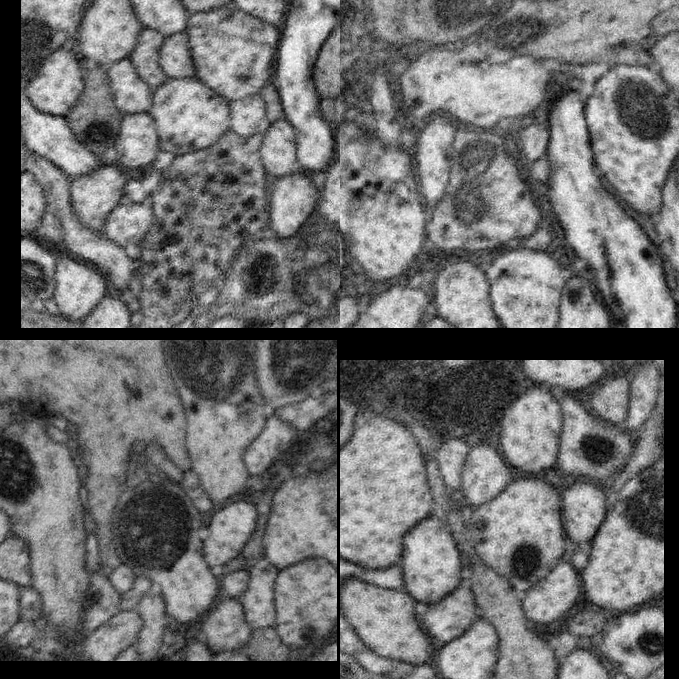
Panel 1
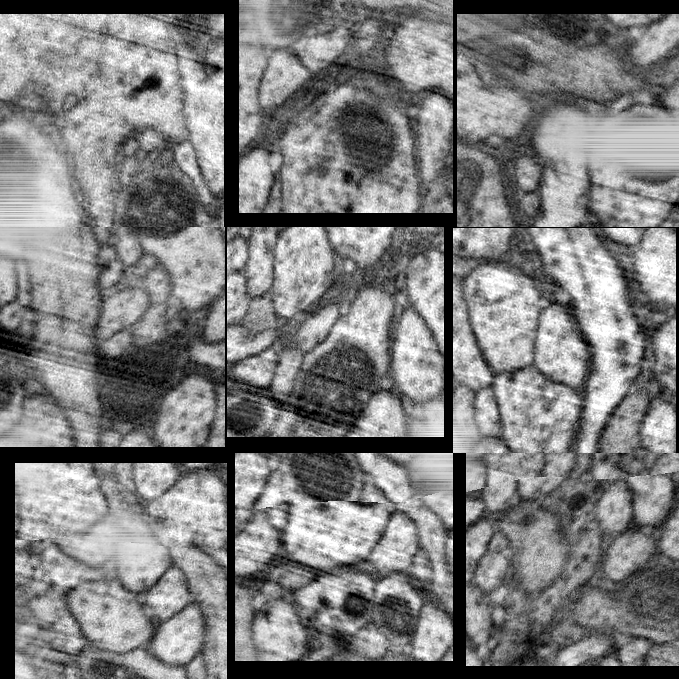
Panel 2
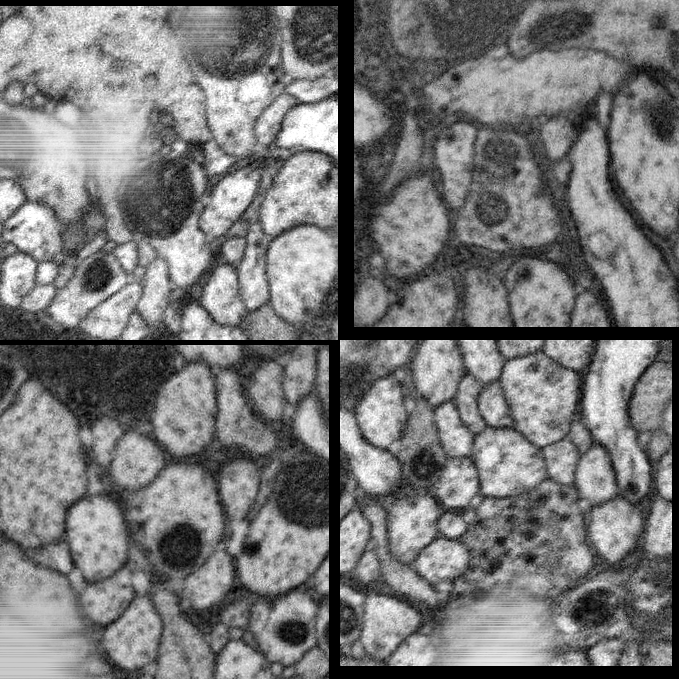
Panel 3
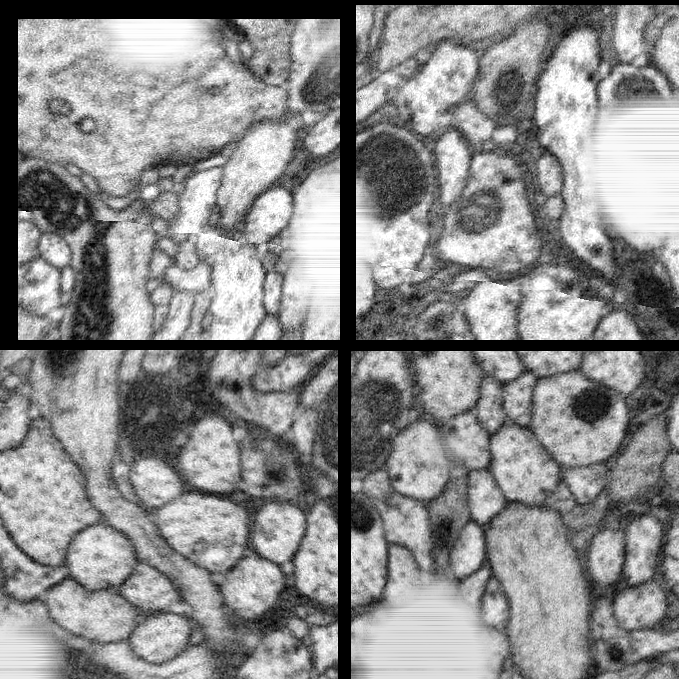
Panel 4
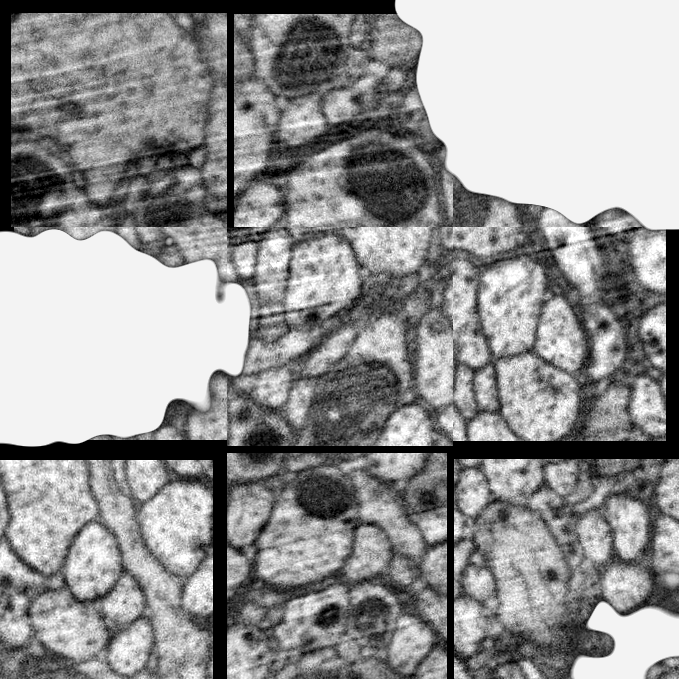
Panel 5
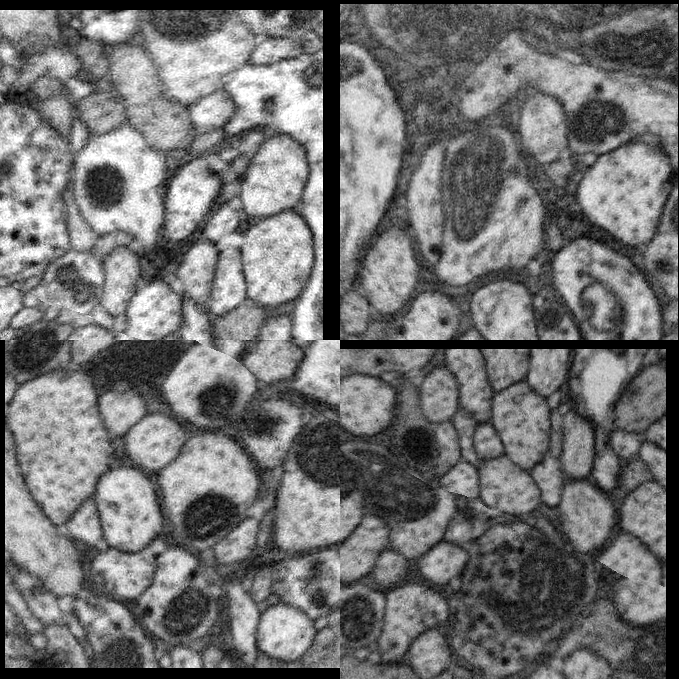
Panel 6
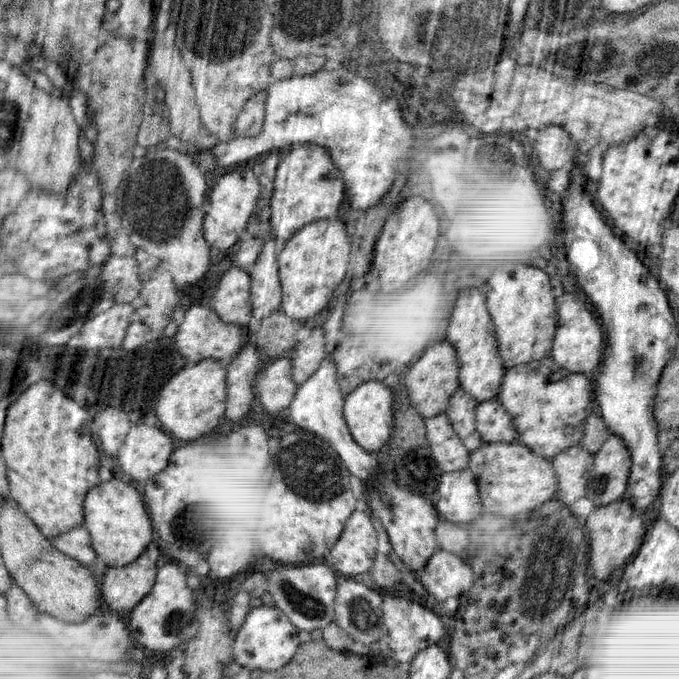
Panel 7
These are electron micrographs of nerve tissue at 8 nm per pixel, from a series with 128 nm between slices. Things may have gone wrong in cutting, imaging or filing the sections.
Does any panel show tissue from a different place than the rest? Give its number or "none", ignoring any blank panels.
none

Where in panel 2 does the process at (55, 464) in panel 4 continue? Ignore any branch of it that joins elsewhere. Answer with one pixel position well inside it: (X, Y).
(59, 494)

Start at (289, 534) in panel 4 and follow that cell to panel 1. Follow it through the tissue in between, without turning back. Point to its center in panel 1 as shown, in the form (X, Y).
(585, 508)

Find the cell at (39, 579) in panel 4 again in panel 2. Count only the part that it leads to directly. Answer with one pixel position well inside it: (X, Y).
(59, 574)

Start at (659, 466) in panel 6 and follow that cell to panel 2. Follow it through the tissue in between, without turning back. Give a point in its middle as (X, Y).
(660, 429)

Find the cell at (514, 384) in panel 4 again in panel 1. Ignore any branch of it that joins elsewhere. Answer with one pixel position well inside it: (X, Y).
(176, 60)

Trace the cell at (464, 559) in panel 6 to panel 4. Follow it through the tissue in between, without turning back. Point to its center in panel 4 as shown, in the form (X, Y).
(495, 610)

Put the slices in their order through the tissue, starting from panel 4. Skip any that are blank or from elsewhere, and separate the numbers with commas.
4, 5, 2, 1, 3, 7, 6

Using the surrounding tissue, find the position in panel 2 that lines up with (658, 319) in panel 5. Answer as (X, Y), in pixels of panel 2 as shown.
(664, 331)

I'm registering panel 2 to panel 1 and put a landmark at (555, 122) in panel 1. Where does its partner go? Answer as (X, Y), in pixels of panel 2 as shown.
(555, 155)

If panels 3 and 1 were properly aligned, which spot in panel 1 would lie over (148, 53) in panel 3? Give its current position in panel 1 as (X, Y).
(128, 363)

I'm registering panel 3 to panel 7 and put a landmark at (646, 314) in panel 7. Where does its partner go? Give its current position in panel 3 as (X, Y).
(661, 312)

